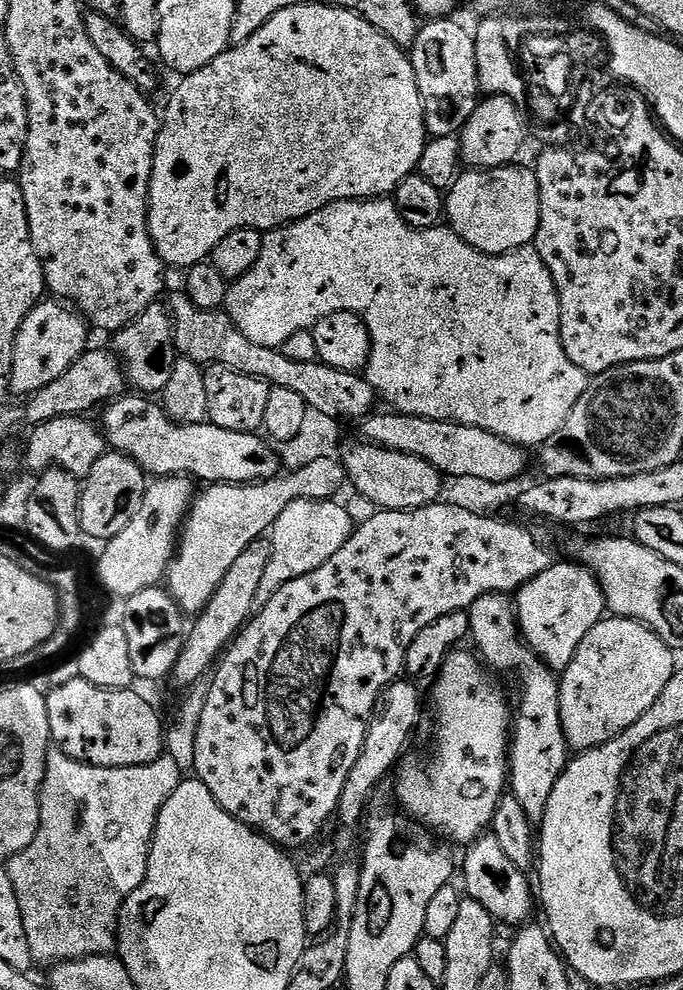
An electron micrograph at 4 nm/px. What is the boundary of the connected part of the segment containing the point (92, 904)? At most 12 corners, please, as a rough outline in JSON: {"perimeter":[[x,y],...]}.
{"perimeter":[[49,751],[6,865],[37,965],[106,956],[146,878],[171,754]]}

